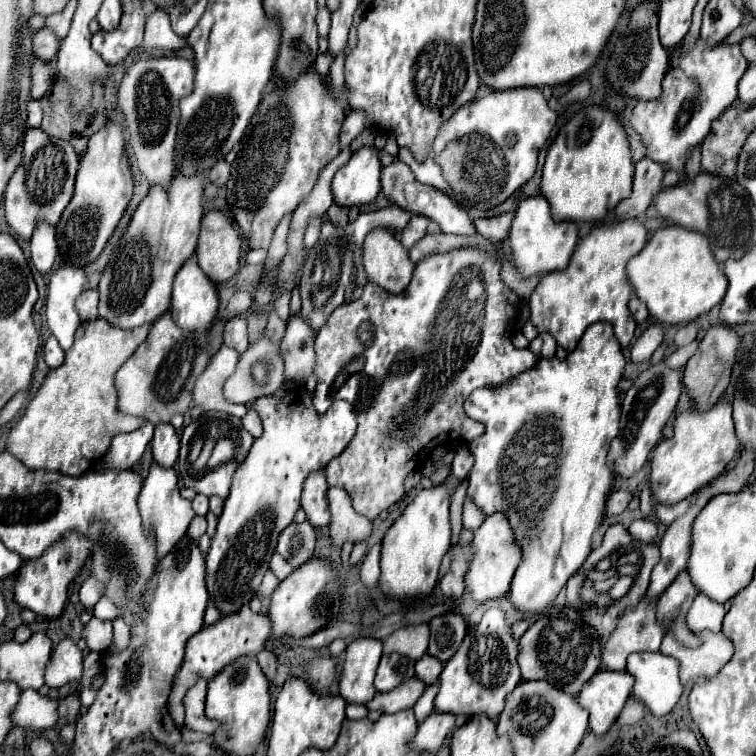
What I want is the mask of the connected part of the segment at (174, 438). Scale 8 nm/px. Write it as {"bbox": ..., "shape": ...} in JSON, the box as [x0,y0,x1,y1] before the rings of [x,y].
{"bbox":[152,423,180,467],"shape":[[[170,423],[156,425],[154,439],[152,439],[152,455],[154,461],[162,467],[172,467],[178,459],[180,451],[180,435]]]}

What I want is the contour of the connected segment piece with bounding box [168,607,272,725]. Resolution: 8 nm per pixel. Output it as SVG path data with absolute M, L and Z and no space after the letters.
M250 607L240 609L238 613L226 615L220 621L204 627L202 631L198 631L186 645L186 655L184 655L184 663L180 673L174 679L172 691L170 691L170 699L168 699L168 707L170 707L170 715L174 717L174 721L178 721L178 725L184 721L184 695L186 691L198 681L198 677L204 679L212 679L216 677L228 663L232 663L234 659L248 655L248 653L258 653L264 647L264 641L270 637L272 633L272 623L268 619L268 615L264 613L252 613Z

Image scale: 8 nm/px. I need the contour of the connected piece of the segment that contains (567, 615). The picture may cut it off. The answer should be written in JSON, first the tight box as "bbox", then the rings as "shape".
{"bbox":[518,607,602,695],"shape":[[[550,607],[518,641],[518,663],[522,669],[522,679],[544,679],[570,695],[578,695],[582,685],[598,671],[600,653],[602,645],[596,629],[586,625],[580,613],[572,607]]]}

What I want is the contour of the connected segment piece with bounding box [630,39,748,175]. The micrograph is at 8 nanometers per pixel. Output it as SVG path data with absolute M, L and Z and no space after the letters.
M702 39L690 53L670 57L670 67L662 81L662 95L654 101L638 101L630 125L640 135L646 157L662 163L668 171L684 175L688 151L702 143L710 133L712 121L726 111L738 97L738 81L746 71L748 61L740 53L740 45L720 43L708 47Z

